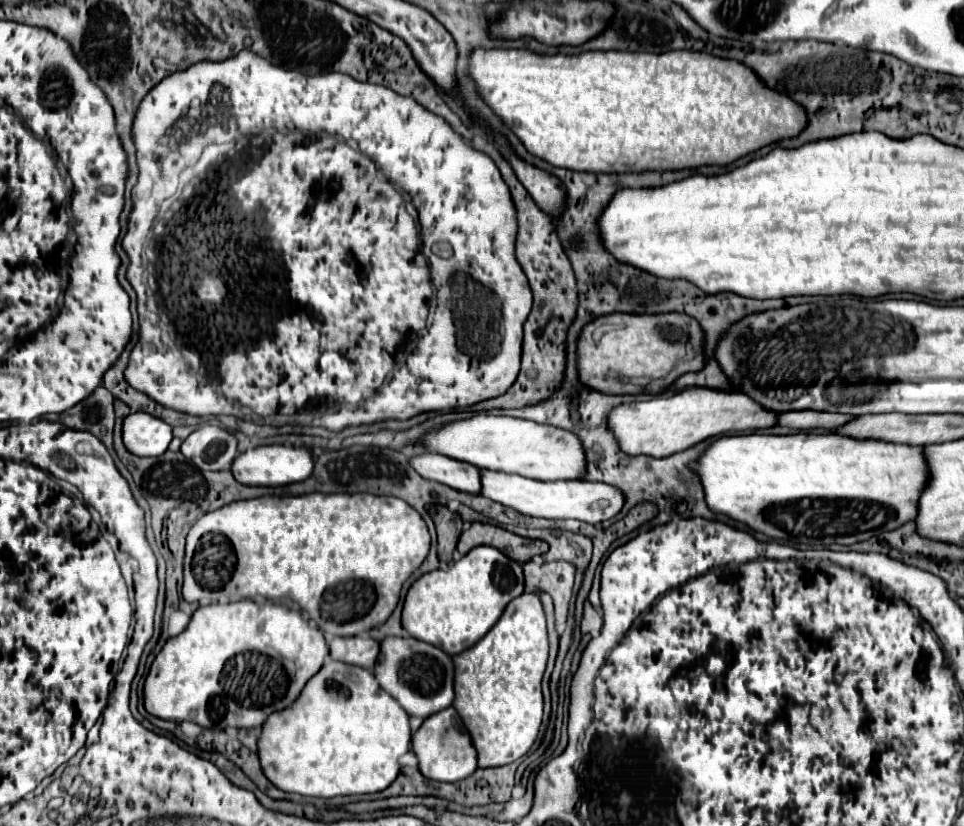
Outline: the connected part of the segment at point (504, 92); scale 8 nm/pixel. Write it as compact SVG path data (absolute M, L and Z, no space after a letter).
M476 49L470 55L468 71L472 79L476 81L482 97L488 101L488 105L500 115L506 125L520 137L520 141L526 145L526 149L564 169L574 171L594 171L594 173L642 173L642 169L698 169L702 165L730 165L736 159L758 151L766 145L772 145L780 139L798 137L802 129L806 129L808 117L802 113L802 107L796 101L790 101L790 97L782 93L774 93L772 89L766 89L762 81L758 81L758 75L748 67L734 59L722 59L714 55L706 55L702 51L668 51L668 53L630 53L630 51L586 51L580 55L536 55L528 49Z

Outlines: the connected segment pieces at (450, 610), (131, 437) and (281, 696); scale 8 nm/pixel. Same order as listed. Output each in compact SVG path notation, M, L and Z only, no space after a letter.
M474 547L446 569L424 573L412 583L402 609L402 627L414 639L458 655L480 641L500 619L504 607L524 593L522 565L492 547Z
M130 413L122 427L124 445L132 455L138 457L158 457L172 441L172 427L148 413Z
M244 599L244 601L236 601L236 603L228 603L228 605L220 605L220 603L214 603L214 605L206 605L206 607L198 607L196 613L192 615L188 627L166 641L166 645L162 647L162 651L158 653L158 657L154 659L152 667L150 667L150 673L146 677L146 683L144 683L144 709L154 715L154 717L160 717L160 719L168 719L168 721L194 721L198 723L200 727L206 727L206 729L226 729L226 727L238 727L238 729L248 729L248 727L260 727L270 713L274 711L280 711L280 709L286 709L290 703L294 703L294 699L300 695L300 691L304 689L306 681L316 675L324 663L328 655L328 645L320 633L320 629L314 629L310 627L298 609L294 607L288 607L284 603L256 603L256 601L250 601L250 599Z

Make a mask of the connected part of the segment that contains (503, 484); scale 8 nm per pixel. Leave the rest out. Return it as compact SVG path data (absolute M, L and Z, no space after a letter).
M488 469L482 471L482 495L520 511L522 515L544 519L578 519L594 525L616 517L624 507L622 491L614 489L614 485L592 481L536 481L522 475Z

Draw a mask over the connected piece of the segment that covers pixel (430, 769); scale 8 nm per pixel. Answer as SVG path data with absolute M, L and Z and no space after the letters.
M448 707L424 719L420 729L412 735L412 749L414 749L414 755L418 757L420 773L432 781L446 781L446 783L460 781L478 769L476 749L472 747L470 735L462 725L454 707Z

